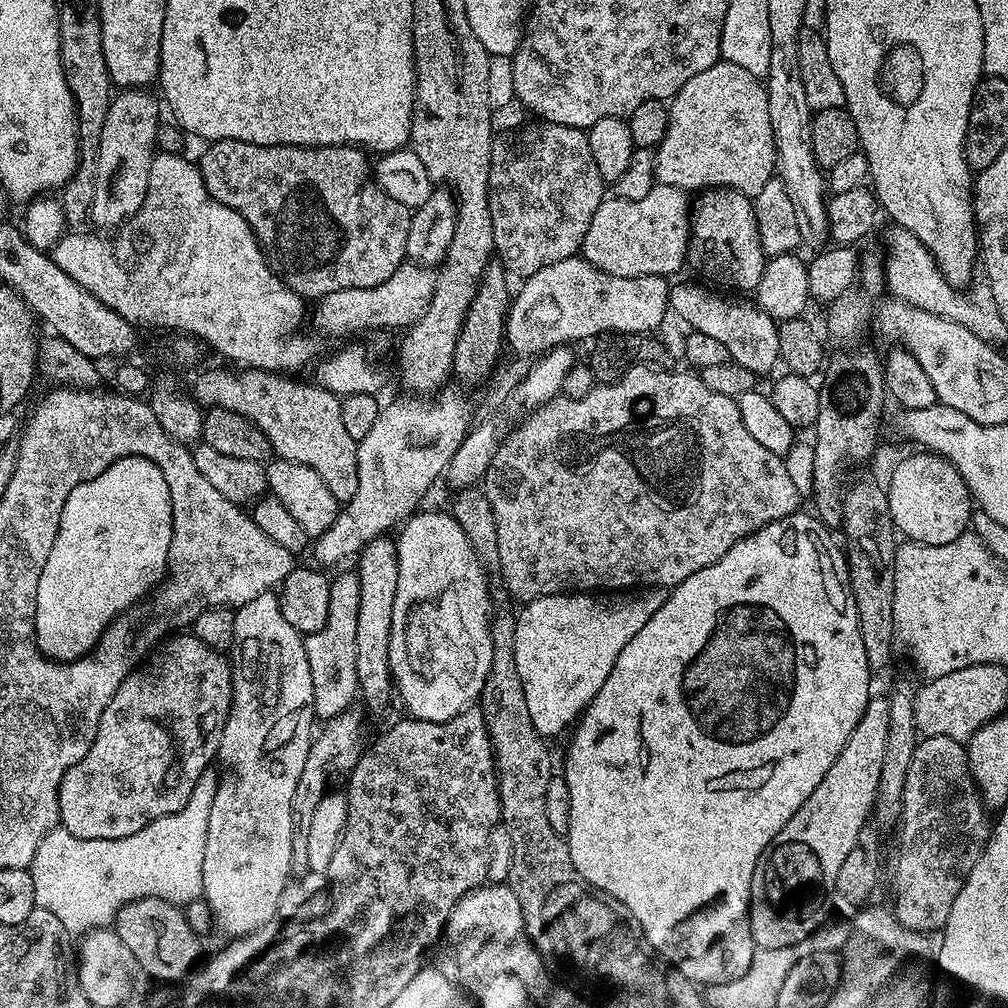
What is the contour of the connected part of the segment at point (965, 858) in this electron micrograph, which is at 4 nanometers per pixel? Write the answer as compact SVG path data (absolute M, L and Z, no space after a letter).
M925 736L919 741L914 750L914 754L910 758L910 770L906 770L906 782L904 783L904 793L902 794L902 810L898 817L898 829L900 828L900 837L896 840L896 849L893 850L892 856L890 852L890 864L892 860L892 904L890 903L890 911L896 920L904 928L909 928L912 932L922 932L927 934L936 934L943 929L946 918L950 918L950 910L954 907L954 898L958 898L958 890L962 890L962 882L966 882L966 878L970 874L970 870L974 870L974 862L978 862L978 858L982 854L982 850L988 841L988 835L992 832L992 824L990 823L989 809L986 807L980 789L976 786L976 780L972 777L972 771L968 765L968 749L961 741L954 738L946 738L945 736Z

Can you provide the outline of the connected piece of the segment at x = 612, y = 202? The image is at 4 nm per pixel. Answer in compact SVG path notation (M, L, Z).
M657 184L655 188L650 190L650 194L646 194L646 198L638 198L637 200L605 198L598 206L598 210L594 210L594 218L590 218L590 226L580 244L580 252L583 259L590 261L594 267L602 270L607 276L672 278L672 275L688 260L688 237L691 234L689 193L682 188Z

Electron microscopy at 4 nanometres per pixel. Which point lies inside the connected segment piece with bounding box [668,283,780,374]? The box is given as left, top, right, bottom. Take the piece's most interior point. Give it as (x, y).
(751, 337)

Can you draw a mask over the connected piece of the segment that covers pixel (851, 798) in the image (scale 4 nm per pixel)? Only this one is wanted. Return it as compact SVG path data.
M869 699L858 726L854 726L854 734L850 734L850 738L846 738L846 746L842 746L842 754L838 754L838 758L834 758L834 766L826 770L826 778L822 778L822 782L814 786L814 794L810 794L810 798L806 798L806 802L798 806L794 818L790 818L790 822L782 826L780 833L772 839L770 846L766 846L766 850L758 858L754 866L748 903L750 934L757 948L773 950L794 946L824 926L833 915L832 895L838 882L838 870L842 870L842 862L846 862L854 842L858 842L858 830L862 830L862 826L869 823L876 807L878 774L882 774L882 757L886 754L888 735L888 700Z

